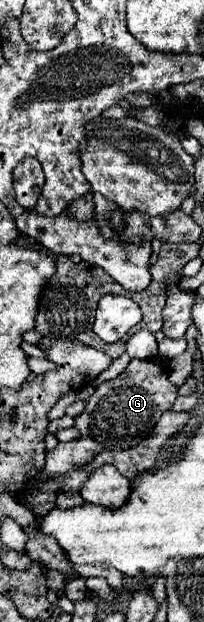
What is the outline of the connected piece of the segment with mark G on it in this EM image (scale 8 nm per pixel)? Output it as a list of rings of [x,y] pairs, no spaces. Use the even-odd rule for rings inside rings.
[[[132,359],[122,375],[104,381],[86,401],[86,411],[76,417],[76,429],[82,433],[80,439],[70,443],[58,443],[46,455],[46,475],[64,475],[72,469],[88,465],[102,451],[128,449],[146,439],[162,417],[176,401],[176,387],[168,381],[168,365],[156,359]]]

